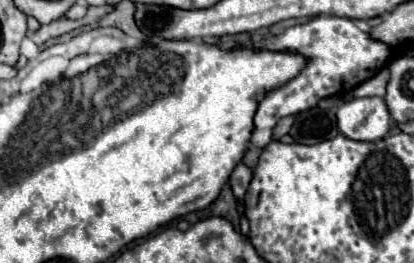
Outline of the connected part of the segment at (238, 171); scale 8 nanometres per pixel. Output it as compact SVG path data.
M238 164L232 174L230 174L230 186L232 186L232 192L236 198L244 198L246 194L246 188L250 184L250 178L252 178L252 170L244 164Z

